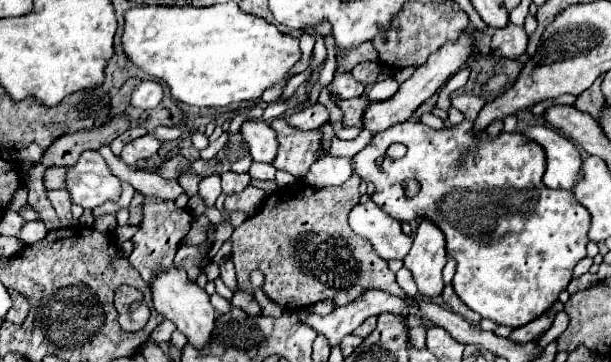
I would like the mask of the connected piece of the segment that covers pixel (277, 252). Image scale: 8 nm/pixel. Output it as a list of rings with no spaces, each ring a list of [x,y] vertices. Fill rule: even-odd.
[[[356,174],[350,176],[342,186],[330,186],[330,188],[308,188],[304,182],[296,182],[290,188],[276,190],[270,194],[260,208],[260,212],[254,218],[248,218],[242,226],[238,226],[232,234],[234,248],[232,248],[232,262],[236,266],[236,276],[238,276],[238,288],[242,292],[254,294],[250,274],[254,270],[260,270],[264,274],[264,284],[262,292],[282,308],[308,308],[320,300],[332,300],[336,306],[350,304],[360,292],[368,288],[380,288],[392,296],[400,296],[412,302],[412,298],[406,296],[406,292],[398,286],[396,274],[388,268],[388,262],[382,260],[372,244],[366,238],[360,238],[352,232],[348,226],[348,212],[352,206],[358,204],[360,200],[360,178]]]

